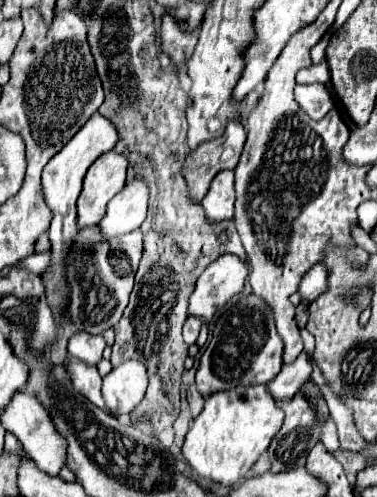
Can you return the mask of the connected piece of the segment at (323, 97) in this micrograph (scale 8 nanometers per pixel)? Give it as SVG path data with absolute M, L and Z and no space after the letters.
M310 84L310 86L296 86L296 102L300 104L300 108L312 118L312 120L320 120L328 114L330 108L334 108L334 100L330 96L330 92L326 90L326 86L322 84Z

